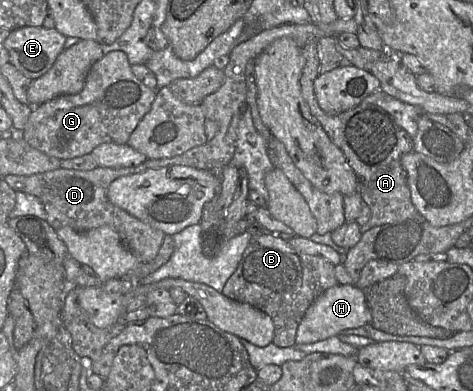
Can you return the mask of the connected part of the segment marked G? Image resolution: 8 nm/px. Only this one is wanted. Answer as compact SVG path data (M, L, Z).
M111 51L90 67L79 93L32 106L23 138L31 147L60 160L89 154L102 143L127 144L133 130L151 109L156 94L156 89L147 87L133 74L123 51Z

